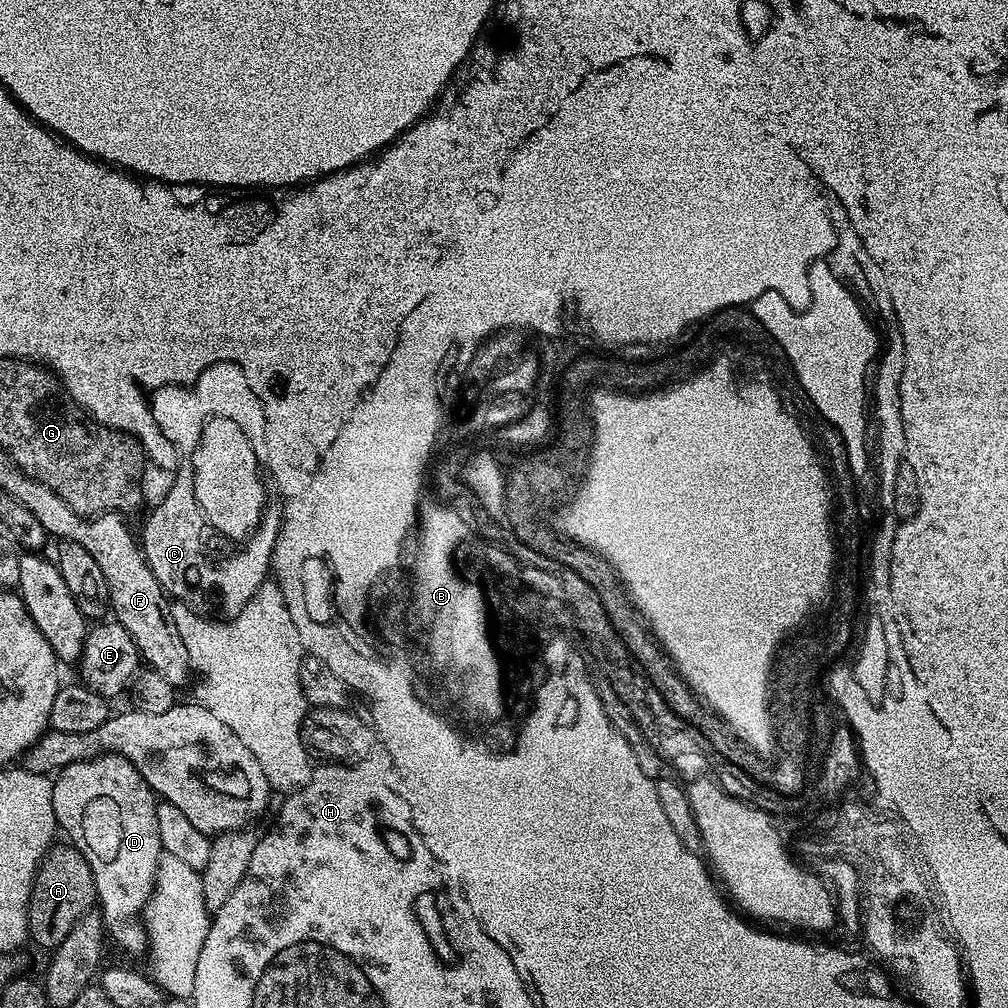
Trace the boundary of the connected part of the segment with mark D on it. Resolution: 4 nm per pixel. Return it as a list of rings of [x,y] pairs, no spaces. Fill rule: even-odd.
[[[101,754],[89,760],[79,760],[60,769],[52,786],[52,801],[56,823],[73,836],[75,847],[86,858],[94,874],[98,911],[104,918],[107,935],[120,948],[142,953],[149,947],[141,912],[146,907],[155,886],[156,867],[162,853],[158,838],[158,797],[152,787],[138,774],[125,756]]]

